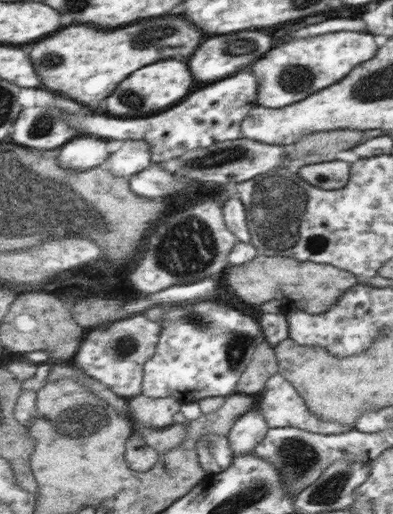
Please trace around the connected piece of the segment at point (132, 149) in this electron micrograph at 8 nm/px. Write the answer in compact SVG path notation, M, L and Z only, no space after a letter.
M147 140L124 141L121 149L111 154L108 163L116 176L131 178L153 166L151 146Z

